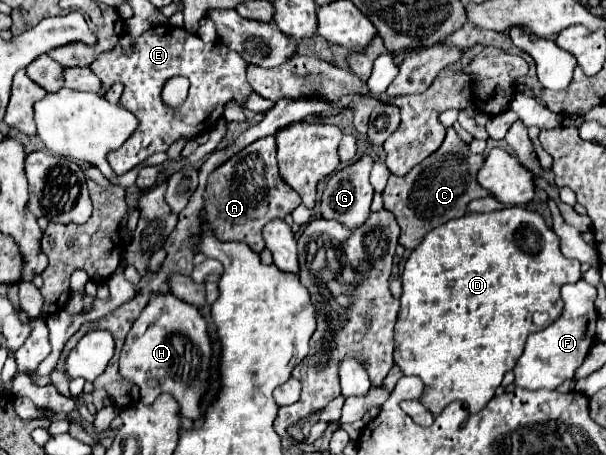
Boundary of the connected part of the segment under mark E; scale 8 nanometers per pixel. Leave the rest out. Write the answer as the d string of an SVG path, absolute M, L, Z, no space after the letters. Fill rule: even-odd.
M172 25L152 27L140 37L124 33L112 51L100 53L90 63L90 69L106 89L114 83L124 85L120 103L140 121L138 129L126 139L126 143L108 153L108 163L118 175L124 175L146 157L166 151L182 137L194 139L208 131L222 117L224 105L230 99L244 103L244 99L252 93L252 87L246 81L246 61L236 51L230 51L218 41L204 43L196 33L188 33L184 27ZM174 75L184 75L190 79L190 93L182 107L168 109L160 99L160 91L166 79Z

